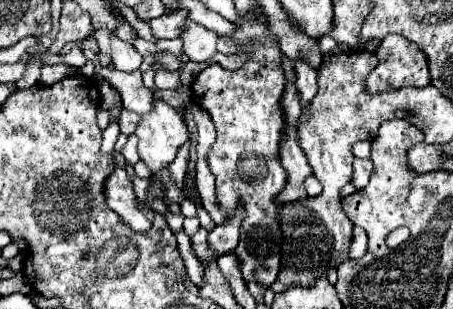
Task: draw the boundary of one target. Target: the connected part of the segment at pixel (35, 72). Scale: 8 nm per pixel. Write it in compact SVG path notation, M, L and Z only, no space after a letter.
M32 59L32 61L28 63L28 67L23 77L16 82L16 87L23 89L36 85L40 80L40 67L42 67L42 65L40 61L34 61L34 59Z

